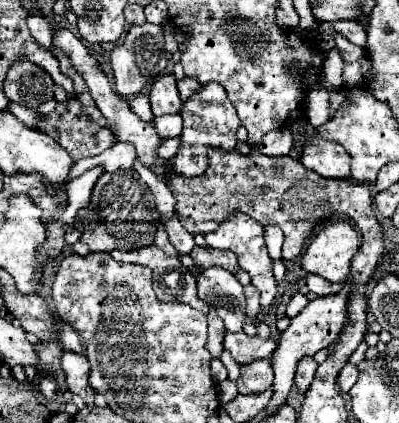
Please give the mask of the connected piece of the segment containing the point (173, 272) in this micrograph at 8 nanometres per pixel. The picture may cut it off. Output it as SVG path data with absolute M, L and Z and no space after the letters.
M155 244L129 252L117 250L117 262L149 266L153 270L153 290L161 302L177 302L183 294L193 294L197 290L195 278L181 260L177 256L167 256Z

